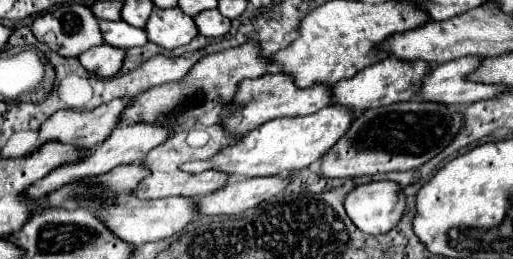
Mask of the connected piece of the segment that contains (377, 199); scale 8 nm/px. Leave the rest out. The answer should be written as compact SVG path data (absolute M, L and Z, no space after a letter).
M367 182L353 188L343 206L361 232L385 234L399 222L405 210L405 196L395 182Z

